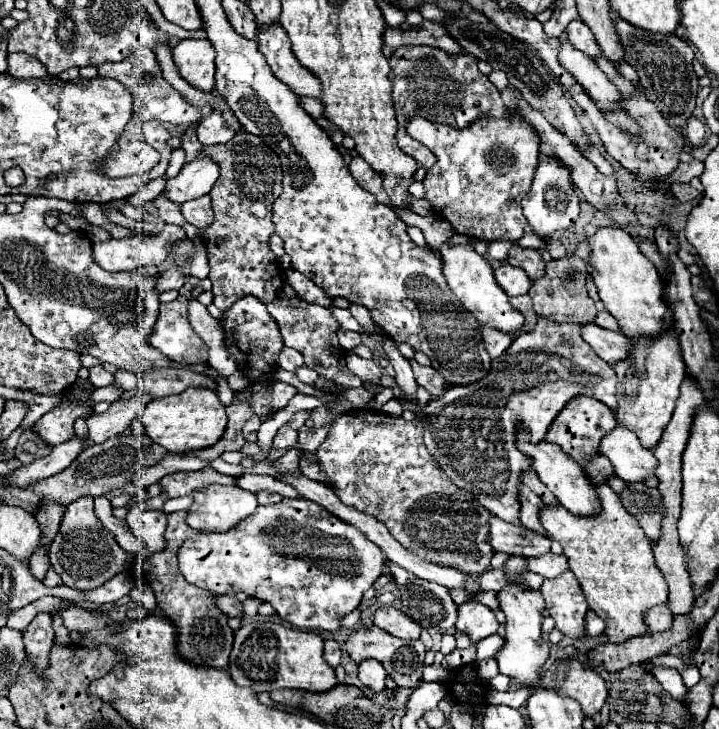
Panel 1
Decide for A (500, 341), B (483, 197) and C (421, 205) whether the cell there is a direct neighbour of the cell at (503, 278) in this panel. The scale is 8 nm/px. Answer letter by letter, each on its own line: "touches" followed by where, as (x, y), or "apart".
A: apart
B: apart
C: apart

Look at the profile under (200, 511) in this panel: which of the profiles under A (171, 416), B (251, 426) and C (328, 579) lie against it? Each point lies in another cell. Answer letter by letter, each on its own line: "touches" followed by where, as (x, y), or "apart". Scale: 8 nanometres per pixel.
A: apart
B: apart
C: touches (232, 526)

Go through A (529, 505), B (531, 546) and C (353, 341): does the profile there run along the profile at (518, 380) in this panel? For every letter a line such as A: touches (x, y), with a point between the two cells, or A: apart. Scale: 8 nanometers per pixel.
A: touches (519, 504)
B: touches (505, 521)
C: apart

